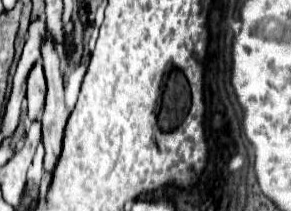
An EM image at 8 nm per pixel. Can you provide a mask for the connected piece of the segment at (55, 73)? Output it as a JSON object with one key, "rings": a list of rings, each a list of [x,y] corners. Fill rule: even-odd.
{"rings":[[[46,32],[46,38],[40,46],[42,52],[42,64],[47,84],[45,107],[41,116],[42,142],[44,142],[44,178],[40,184],[40,192],[44,192],[50,186],[52,180],[52,166],[58,162],[60,144],[62,144],[62,132],[69,117],[65,101],[63,78],[60,72],[62,52],[58,52],[58,46],[54,46],[54,40]]]}

